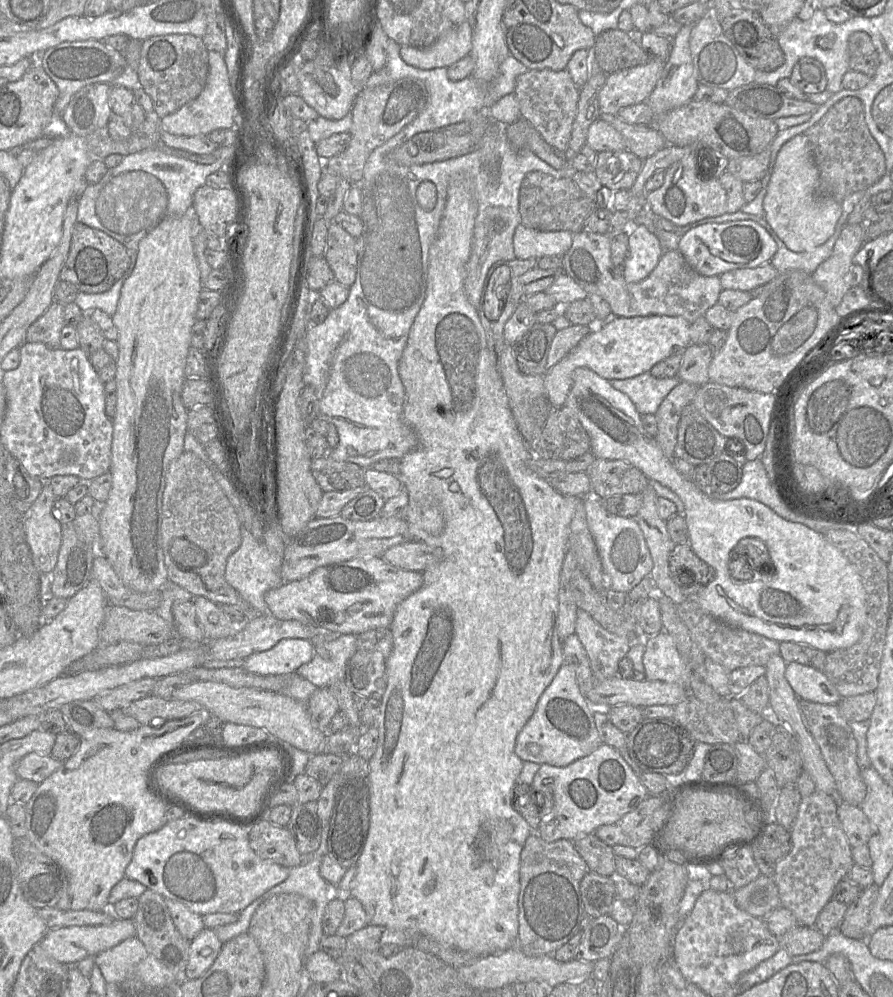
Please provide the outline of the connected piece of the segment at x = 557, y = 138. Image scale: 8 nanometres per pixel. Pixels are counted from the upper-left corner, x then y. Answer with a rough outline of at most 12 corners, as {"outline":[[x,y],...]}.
{"outline":[[531,69],[513,93],[521,118],[565,153],[579,90],[567,69]]}

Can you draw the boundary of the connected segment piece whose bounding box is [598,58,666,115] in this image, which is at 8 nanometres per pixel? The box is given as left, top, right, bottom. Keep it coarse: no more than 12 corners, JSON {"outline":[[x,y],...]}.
{"outline":[[665,65],[609,73],[598,96],[601,114],[646,102]]}

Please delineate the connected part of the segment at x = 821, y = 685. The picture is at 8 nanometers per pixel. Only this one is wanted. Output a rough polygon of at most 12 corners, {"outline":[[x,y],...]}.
{"outline":[[787,663],[785,678],[801,700],[842,699],[823,671]]}

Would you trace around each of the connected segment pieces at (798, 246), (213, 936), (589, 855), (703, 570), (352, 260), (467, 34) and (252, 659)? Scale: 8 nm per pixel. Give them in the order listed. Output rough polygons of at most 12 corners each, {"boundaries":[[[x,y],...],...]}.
{"boundaries":[[[809,139],[780,149],[765,219],[793,252],[834,233],[841,203],[820,190]],[[214,929],[191,940],[185,978],[205,974],[223,944]],[[595,833],[579,838],[575,848],[589,871],[616,876],[612,846]],[[689,542],[675,545],[669,571],[687,597],[713,579]],[[330,222],[324,258],[349,288],[358,267],[356,238]],[[468,20],[424,48],[401,46],[415,68],[448,68],[472,50]],[[287,638],[255,652],[243,667],[260,675],[294,673],[315,656],[315,644]]]}

